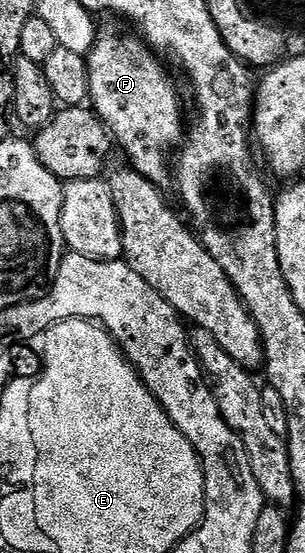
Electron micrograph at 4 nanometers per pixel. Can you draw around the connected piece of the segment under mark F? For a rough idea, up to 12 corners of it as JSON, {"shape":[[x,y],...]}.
{"shape":[[108,27],[90,106],[35,132],[57,179],[98,179],[112,139],[157,187],[186,115],[161,56]]}

